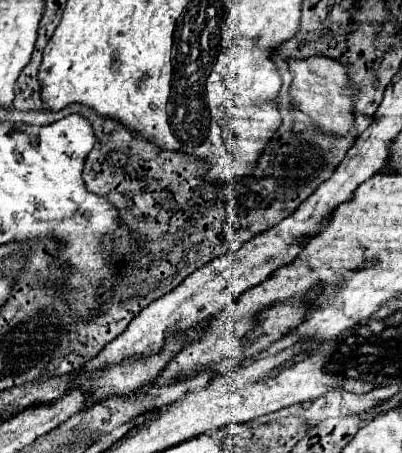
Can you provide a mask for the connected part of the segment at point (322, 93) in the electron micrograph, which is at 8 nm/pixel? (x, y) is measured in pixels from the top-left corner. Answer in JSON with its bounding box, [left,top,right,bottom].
[288,54,358,136]

